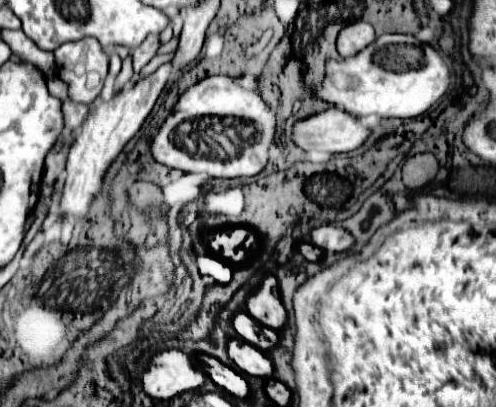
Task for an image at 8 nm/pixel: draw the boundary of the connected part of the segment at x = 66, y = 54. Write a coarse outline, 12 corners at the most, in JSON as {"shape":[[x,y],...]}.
{"shape":[[94,37],[56,51],[68,97],[92,103],[108,73]]}

